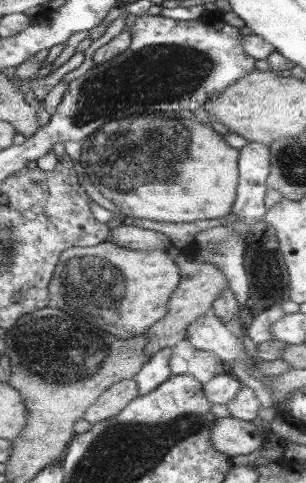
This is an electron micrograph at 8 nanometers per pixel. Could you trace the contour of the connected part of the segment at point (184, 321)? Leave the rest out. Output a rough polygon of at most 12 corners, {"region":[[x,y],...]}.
{"region":[[167,252],[182,269],[170,312],[147,332],[151,355],[187,340],[230,289],[218,265]]}

